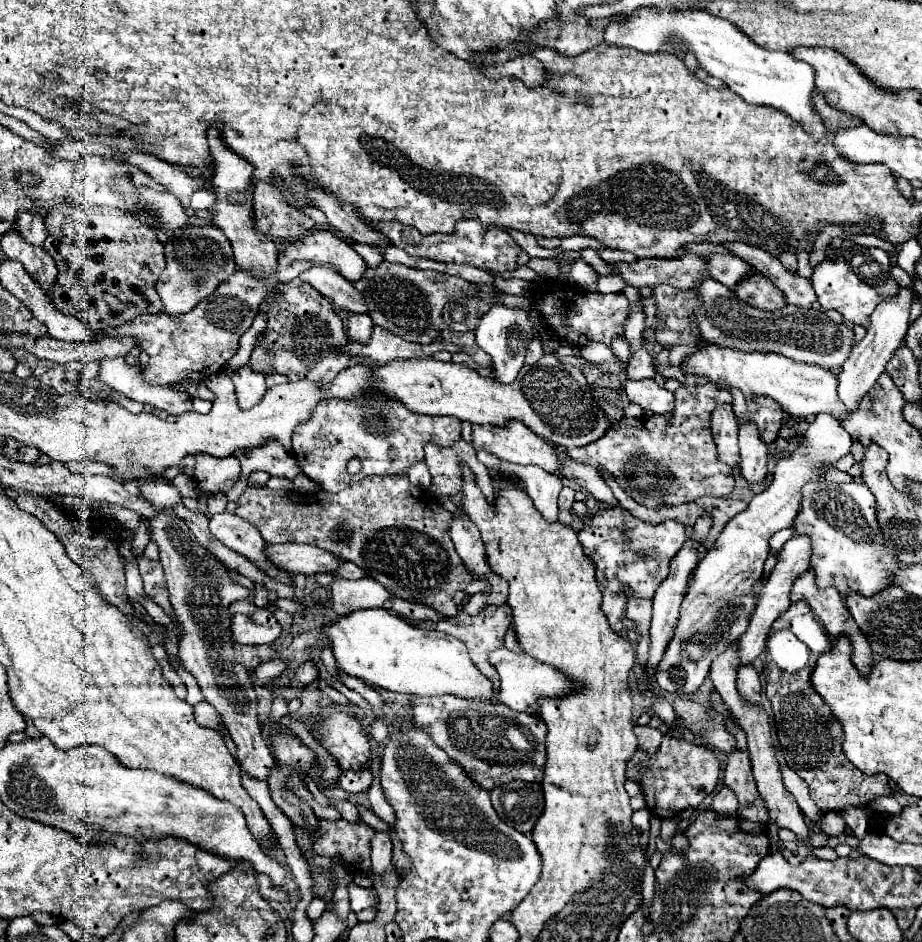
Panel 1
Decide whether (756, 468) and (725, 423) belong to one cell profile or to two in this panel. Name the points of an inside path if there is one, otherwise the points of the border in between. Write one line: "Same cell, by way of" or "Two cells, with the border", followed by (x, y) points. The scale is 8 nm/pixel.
Two cells, with the border (739, 425), (739, 467)

